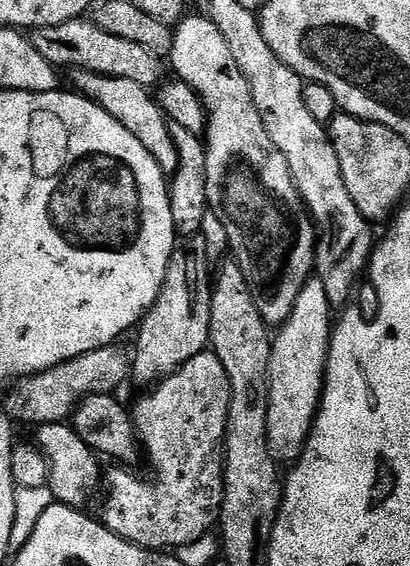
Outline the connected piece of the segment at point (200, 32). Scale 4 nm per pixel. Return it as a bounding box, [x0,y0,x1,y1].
[167,16,317,328]

